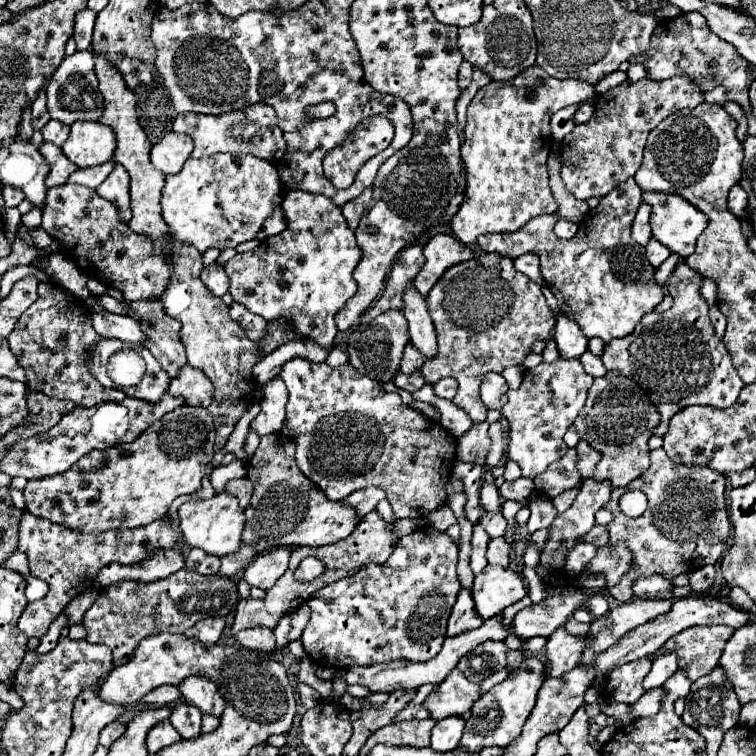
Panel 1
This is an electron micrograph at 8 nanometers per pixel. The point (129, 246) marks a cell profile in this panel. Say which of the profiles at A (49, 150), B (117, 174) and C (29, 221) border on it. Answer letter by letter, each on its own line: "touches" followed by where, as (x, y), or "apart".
A: touches (57, 185)
B: touches (113, 205)
C: touches (41, 218)

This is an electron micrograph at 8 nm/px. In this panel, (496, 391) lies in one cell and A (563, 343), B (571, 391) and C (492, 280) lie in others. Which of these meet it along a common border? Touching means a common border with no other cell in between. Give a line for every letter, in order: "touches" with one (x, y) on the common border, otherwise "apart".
A: apart
B: touches (506, 400)
C: touches (480, 385)

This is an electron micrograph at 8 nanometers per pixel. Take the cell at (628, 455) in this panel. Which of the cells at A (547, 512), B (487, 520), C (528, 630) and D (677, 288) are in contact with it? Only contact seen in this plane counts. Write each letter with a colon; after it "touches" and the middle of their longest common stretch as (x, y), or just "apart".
A: apart
B: apart
C: touches (602, 481)
D: touches (644, 392)

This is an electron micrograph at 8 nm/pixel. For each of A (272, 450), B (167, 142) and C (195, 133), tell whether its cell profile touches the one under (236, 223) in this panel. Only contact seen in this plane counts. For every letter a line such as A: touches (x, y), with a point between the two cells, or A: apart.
A: apart
B: touches (180, 169)
C: touches (229, 153)

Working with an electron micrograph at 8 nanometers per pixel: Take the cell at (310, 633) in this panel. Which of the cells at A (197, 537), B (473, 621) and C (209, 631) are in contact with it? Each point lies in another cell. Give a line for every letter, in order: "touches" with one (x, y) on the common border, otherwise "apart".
A: apart
B: touches (451, 610)
C: apart

